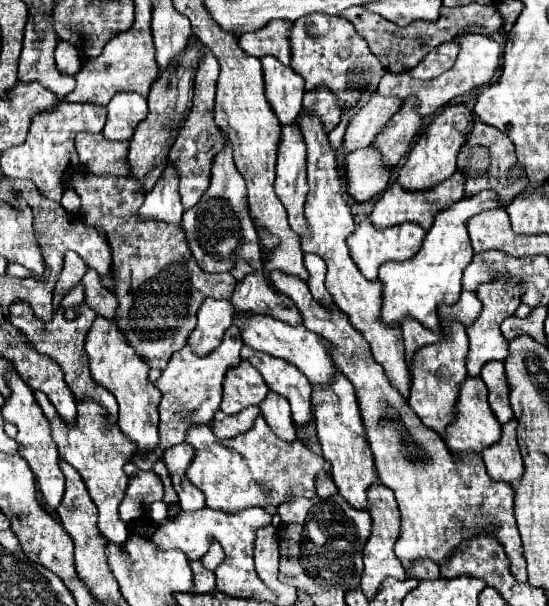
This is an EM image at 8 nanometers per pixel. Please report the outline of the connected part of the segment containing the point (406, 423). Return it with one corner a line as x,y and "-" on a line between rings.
274,273
272,281
294,301
302,315
302,325
334,347
334,361
340,373
350,379
356,389
366,441
372,449
380,483
394,491
402,517
402,531
394,547
398,561
402,561
404,567
418,559
430,559
436,565
444,565
446,557
460,549
464,541
490,533
502,543
514,579
526,583
526,559
522,555
522,541
514,519
512,487
504,481
490,479
480,455
454,457
442,437
422,425
402,393
390,385
382,365
374,361
368,341
348,323
346,313
340,309
332,313
318,305
310,295
308,285
298,277

